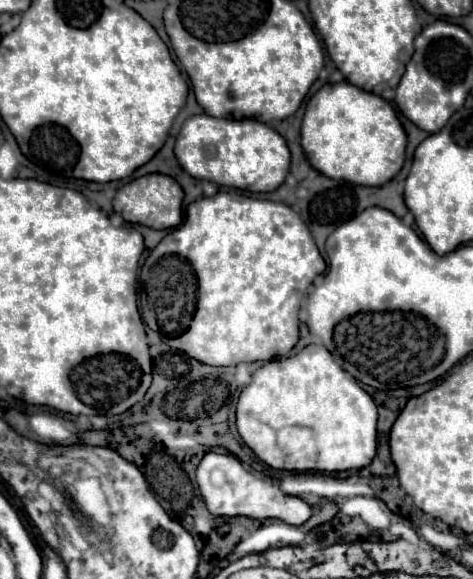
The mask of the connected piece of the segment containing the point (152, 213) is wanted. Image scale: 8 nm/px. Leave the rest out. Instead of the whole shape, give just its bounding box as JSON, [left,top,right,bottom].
[112,173,184,229]

